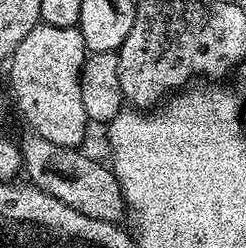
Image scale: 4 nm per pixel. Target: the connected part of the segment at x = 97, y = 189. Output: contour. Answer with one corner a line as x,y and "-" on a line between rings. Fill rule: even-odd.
32,132
26,135
25,139
20,139
19,145
23,170
26,175
29,173
28,181
32,185
95,220
120,223
126,217
127,207
121,185
106,163
104,166
96,162
91,155
84,154
84,149
51,144
51,140
43,140
43,136

